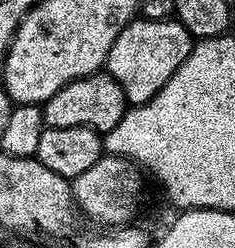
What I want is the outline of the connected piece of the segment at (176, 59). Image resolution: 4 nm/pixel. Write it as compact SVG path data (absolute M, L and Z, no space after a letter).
M133 18L120 31L106 61L107 73L124 88L124 98L129 105L145 104L158 90L170 82L170 78L186 62L192 52L194 37L185 24L175 18L140 20Z

